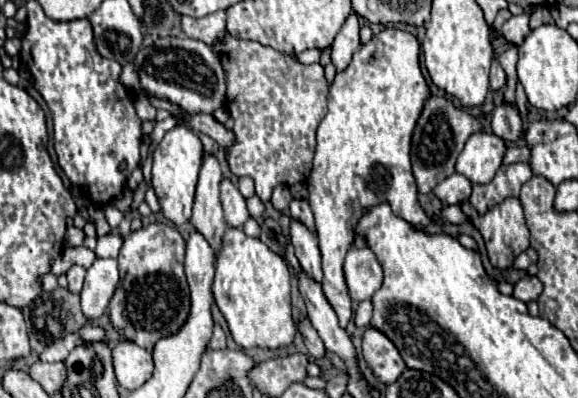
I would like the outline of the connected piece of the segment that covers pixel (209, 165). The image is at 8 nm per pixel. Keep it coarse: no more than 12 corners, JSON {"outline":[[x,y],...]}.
{"outline":[[203,155],[191,225],[215,251],[227,229],[221,165]]}

